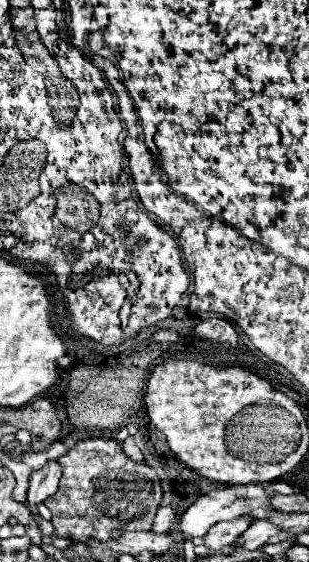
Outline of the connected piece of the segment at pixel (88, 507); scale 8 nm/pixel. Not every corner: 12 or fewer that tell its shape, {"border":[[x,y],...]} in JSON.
{"border":[[112,437],[76,441],[46,499],[56,535],[152,529],[162,483]]}

